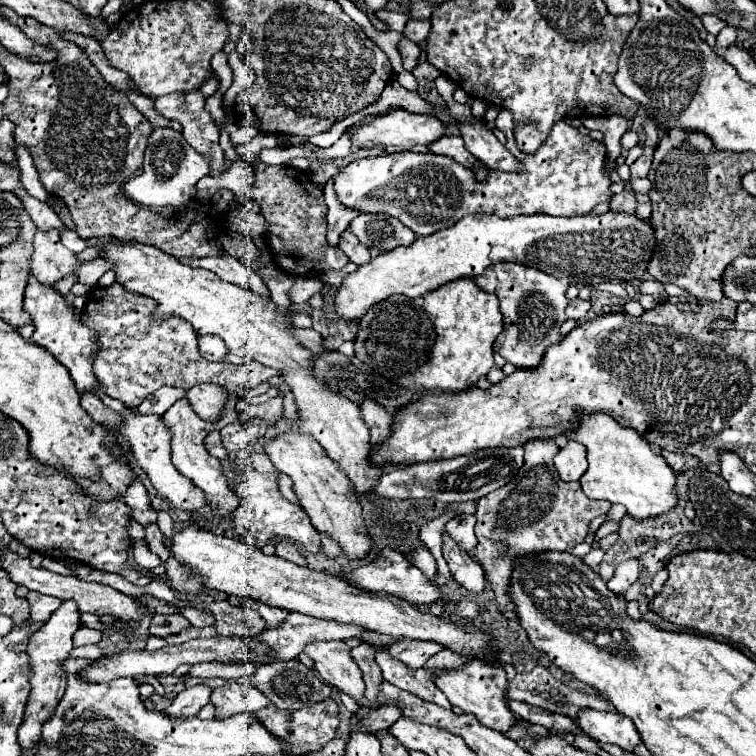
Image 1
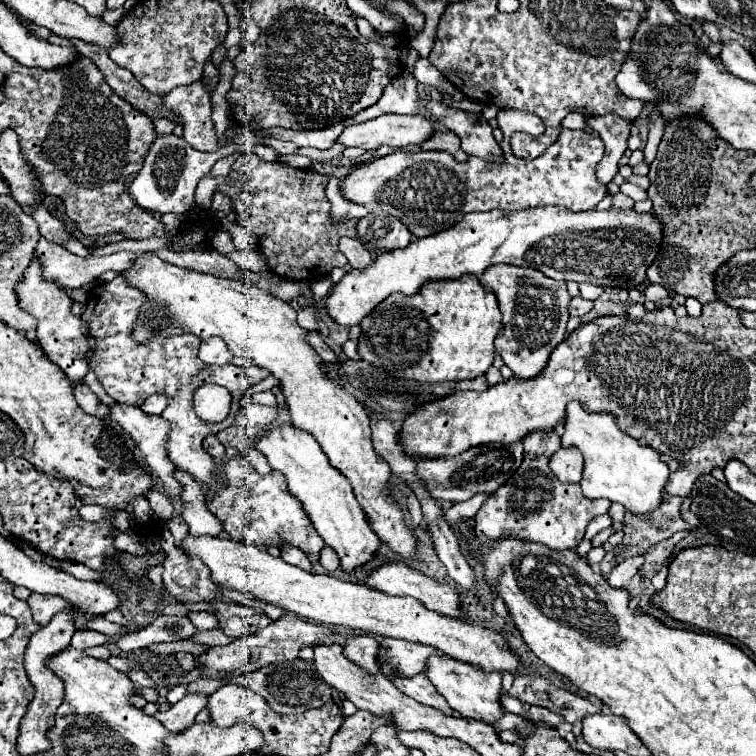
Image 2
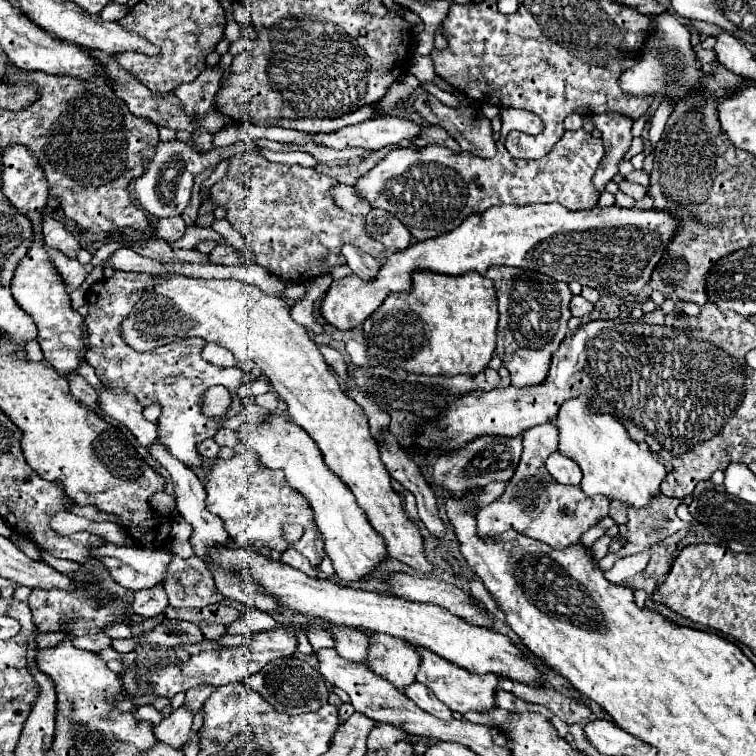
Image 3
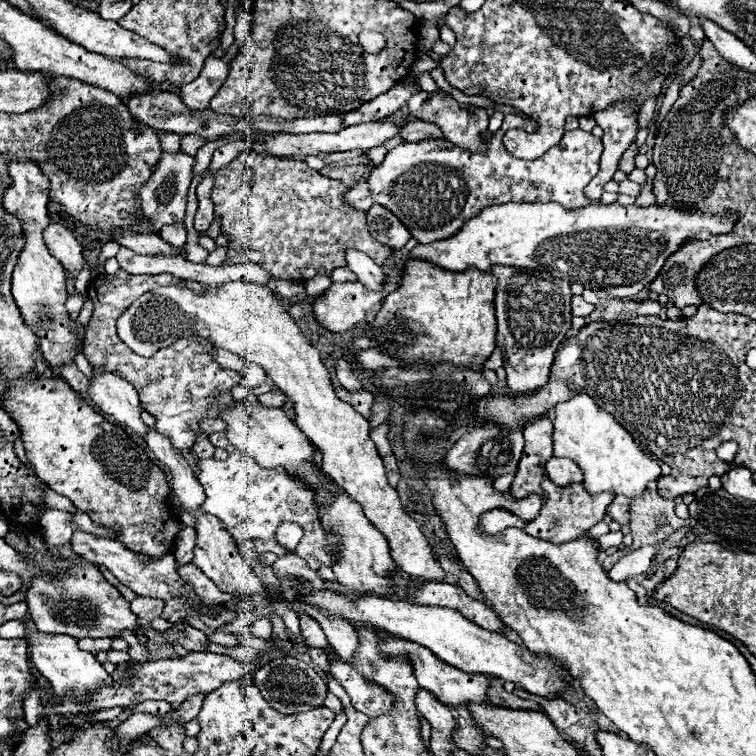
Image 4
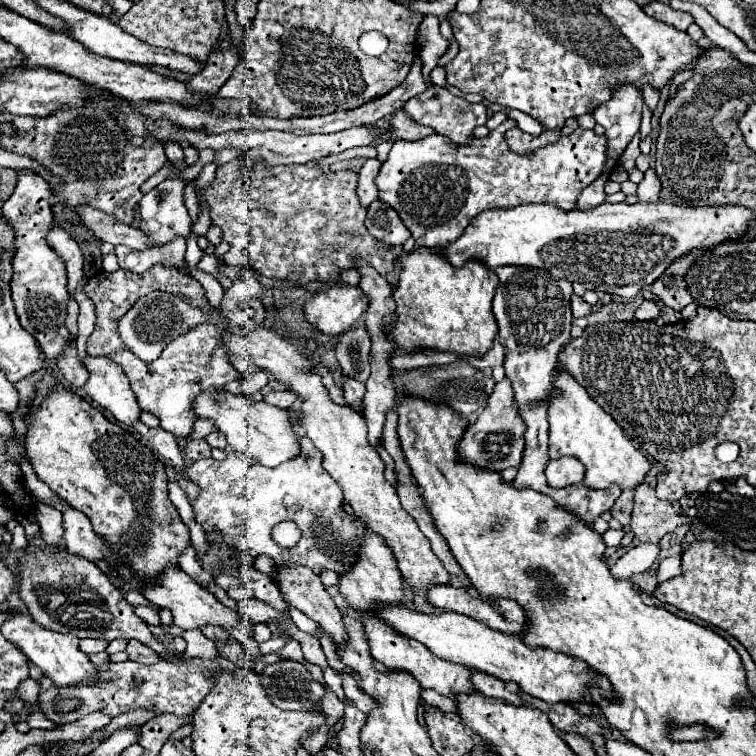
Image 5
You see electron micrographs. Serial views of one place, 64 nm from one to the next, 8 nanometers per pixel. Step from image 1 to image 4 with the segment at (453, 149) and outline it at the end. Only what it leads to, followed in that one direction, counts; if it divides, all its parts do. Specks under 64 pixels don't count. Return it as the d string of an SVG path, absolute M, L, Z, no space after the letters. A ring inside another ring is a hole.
M410 116L410 120L404 124L404 140L406 142L420 142L420 140L430 140L430 138L444 138L444 136L442 136L440 128L436 128L434 124L420 122Z

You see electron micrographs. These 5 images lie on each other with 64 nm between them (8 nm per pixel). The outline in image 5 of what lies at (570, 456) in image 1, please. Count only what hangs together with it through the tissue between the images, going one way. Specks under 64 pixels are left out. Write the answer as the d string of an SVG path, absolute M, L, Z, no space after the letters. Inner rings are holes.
M558 458L558 460L550 460L546 466L546 478L548 484L554 488L564 488L576 482L584 480L584 466L580 460L576 458Z

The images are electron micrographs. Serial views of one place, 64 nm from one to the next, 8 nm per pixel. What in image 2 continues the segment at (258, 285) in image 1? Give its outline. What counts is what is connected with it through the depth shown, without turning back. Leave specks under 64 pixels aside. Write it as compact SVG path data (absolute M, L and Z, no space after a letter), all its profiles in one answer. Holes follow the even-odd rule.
M160 248L160 250L156 250L156 254L170 264L176 264L182 268L192 268L198 272L210 272L210 274L216 274L220 278L240 280L240 272L244 272L236 262L232 262L228 256L224 256L216 250L210 250L210 252L194 252L194 250L174 252L170 248Z

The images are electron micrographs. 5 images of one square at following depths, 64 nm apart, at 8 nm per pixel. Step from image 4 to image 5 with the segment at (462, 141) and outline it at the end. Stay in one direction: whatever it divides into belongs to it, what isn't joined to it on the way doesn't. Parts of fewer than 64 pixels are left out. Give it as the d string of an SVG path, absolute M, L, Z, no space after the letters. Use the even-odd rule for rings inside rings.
M438 86L426 88L420 96L414 96L412 100L408 100L408 104L404 104L404 112L412 116L418 124L430 126L438 134L450 138L454 144L464 144L464 146L468 144L468 140L474 138L474 128L484 126L488 120L484 104L470 104L464 98L454 96L450 90L438 88Z

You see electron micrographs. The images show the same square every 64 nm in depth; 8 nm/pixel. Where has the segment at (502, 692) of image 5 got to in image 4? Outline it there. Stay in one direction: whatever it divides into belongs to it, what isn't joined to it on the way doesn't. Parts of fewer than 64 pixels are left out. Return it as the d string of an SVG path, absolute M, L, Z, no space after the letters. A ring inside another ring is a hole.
M492 678L492 684L488 688L488 698L494 706L502 706L502 708L512 708L512 710L542 710L538 708L536 702L532 700L524 700L524 698L518 698L510 692L506 692L502 688L502 680L500 678Z

